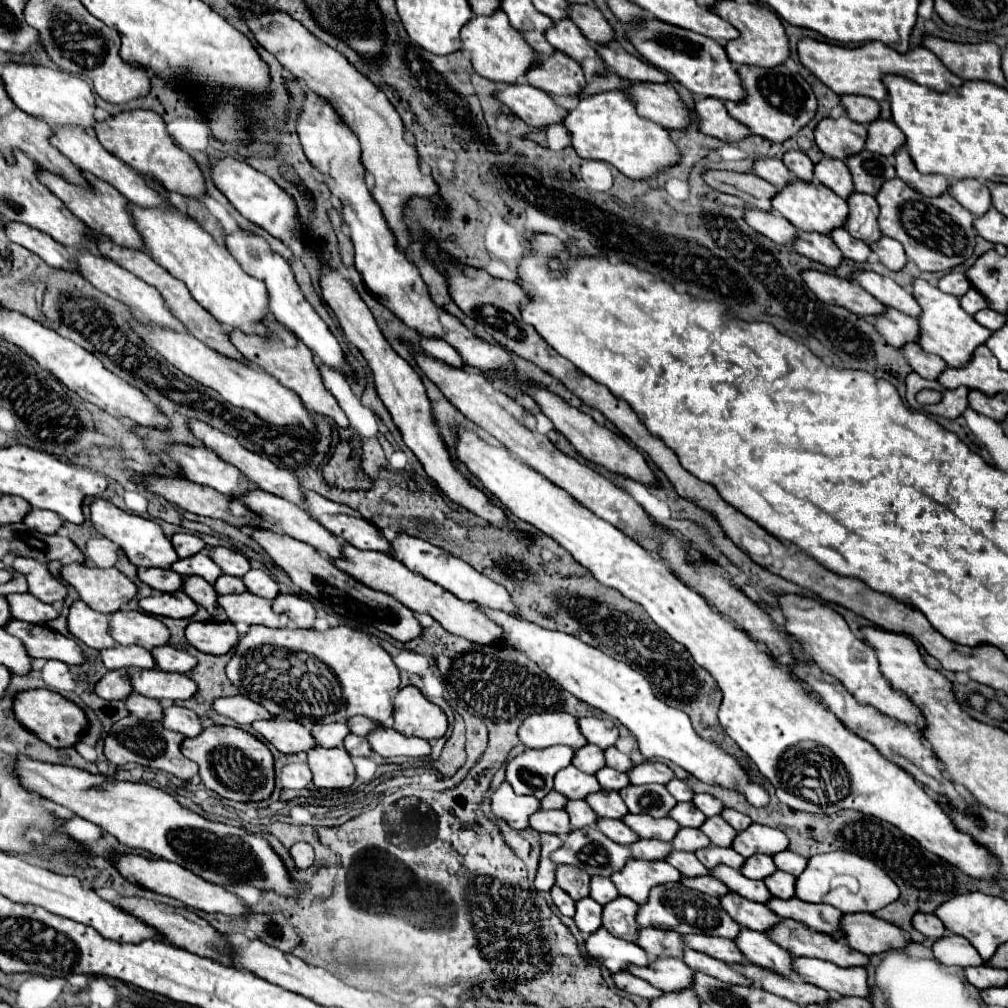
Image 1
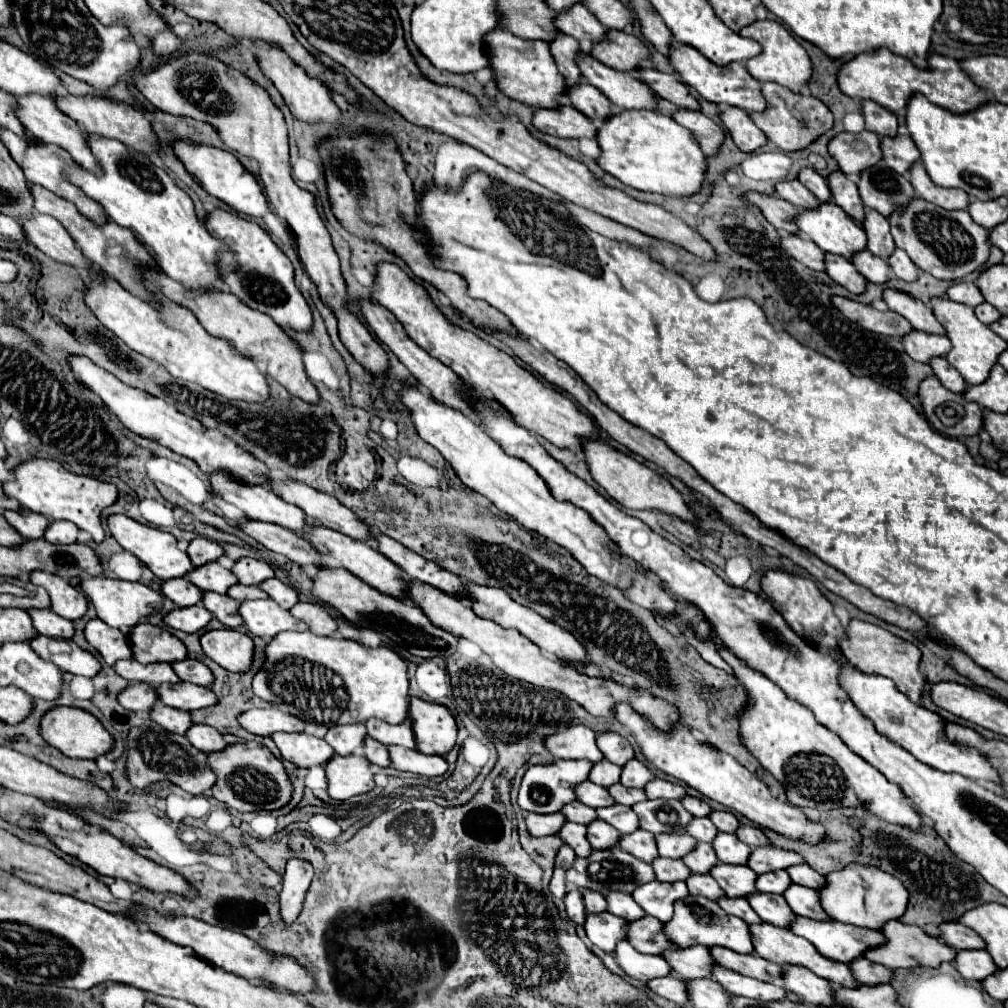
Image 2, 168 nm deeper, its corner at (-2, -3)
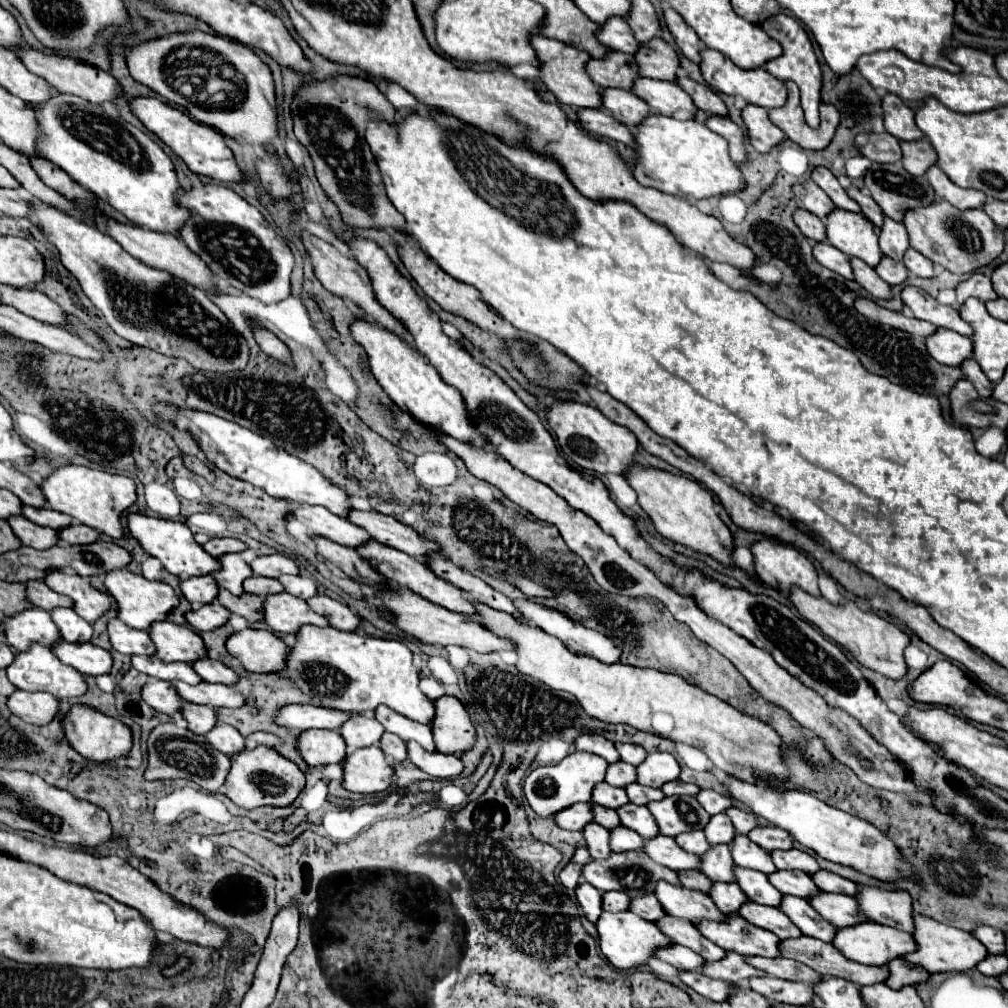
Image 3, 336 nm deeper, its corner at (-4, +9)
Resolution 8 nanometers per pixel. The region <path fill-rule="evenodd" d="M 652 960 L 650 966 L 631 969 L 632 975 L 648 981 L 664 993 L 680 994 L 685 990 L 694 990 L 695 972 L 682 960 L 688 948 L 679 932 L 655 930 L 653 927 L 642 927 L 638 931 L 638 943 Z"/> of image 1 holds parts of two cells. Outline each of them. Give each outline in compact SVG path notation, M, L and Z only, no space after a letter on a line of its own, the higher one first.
M642 927L638 931L638 943L651 960L659 958L682 959L688 948L679 932L655 930L653 927Z
M659 958L650 966L631 969L632 975L648 981L664 993L680 994L694 990L695 972L682 959Z

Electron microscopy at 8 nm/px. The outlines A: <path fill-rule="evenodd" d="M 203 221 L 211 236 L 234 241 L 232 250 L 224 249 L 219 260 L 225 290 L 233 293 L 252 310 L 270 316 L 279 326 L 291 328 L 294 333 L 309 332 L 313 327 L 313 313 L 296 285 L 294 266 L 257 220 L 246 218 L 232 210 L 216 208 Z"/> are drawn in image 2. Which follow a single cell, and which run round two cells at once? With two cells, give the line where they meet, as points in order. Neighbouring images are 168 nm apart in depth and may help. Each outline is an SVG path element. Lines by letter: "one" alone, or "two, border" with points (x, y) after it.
A: one

